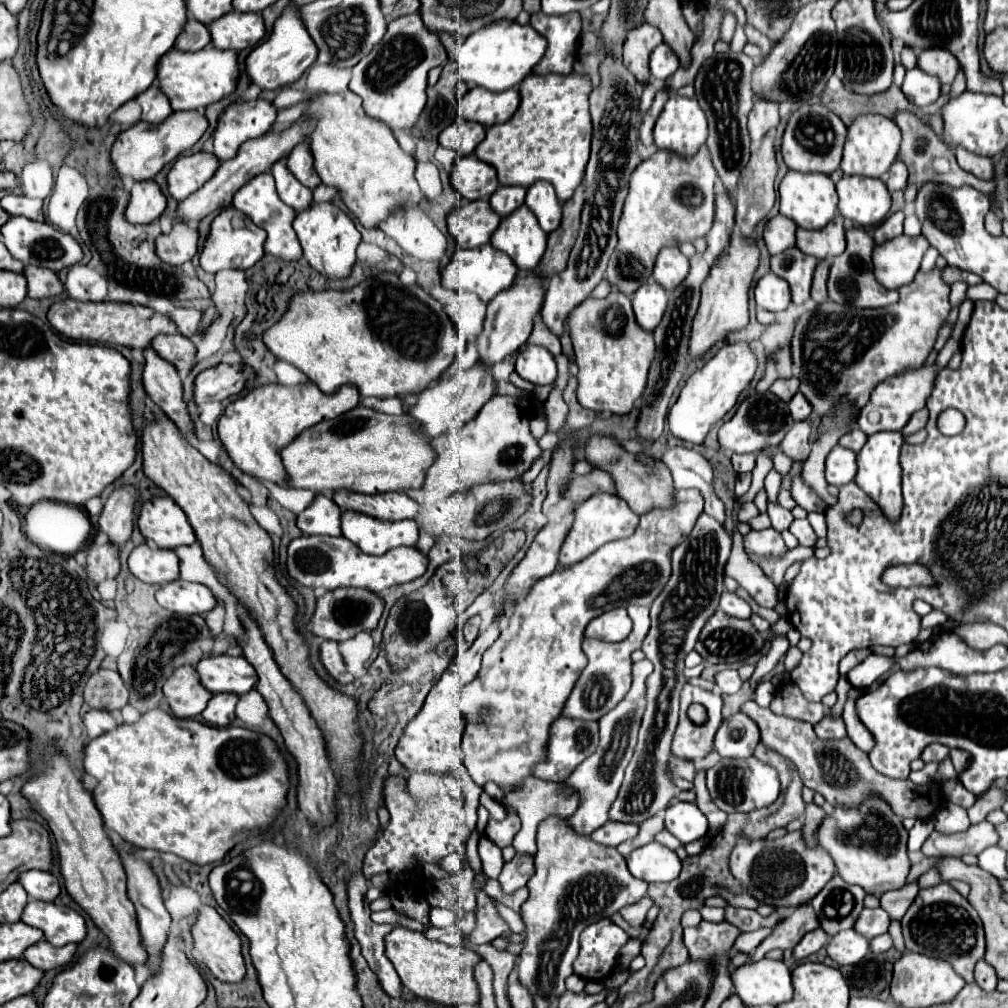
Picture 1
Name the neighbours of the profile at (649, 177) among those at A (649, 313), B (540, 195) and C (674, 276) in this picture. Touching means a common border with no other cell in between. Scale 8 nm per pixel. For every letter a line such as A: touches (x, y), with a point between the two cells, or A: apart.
A: touches (640, 285)
B: apart
C: touches (657, 256)

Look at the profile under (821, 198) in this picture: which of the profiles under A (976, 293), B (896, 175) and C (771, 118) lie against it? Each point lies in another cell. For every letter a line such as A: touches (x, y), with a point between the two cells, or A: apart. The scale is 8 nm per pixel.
A: apart
B: apart
C: apart

